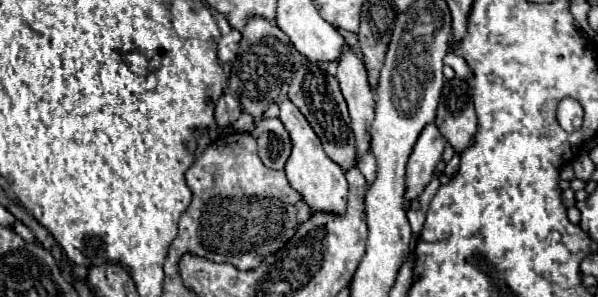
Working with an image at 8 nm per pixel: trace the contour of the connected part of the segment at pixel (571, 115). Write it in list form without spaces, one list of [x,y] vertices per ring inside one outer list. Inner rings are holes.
[[[562,99],[558,105],[558,123],[564,131],[572,131],[574,123],[582,123],[582,107],[574,99]]]

